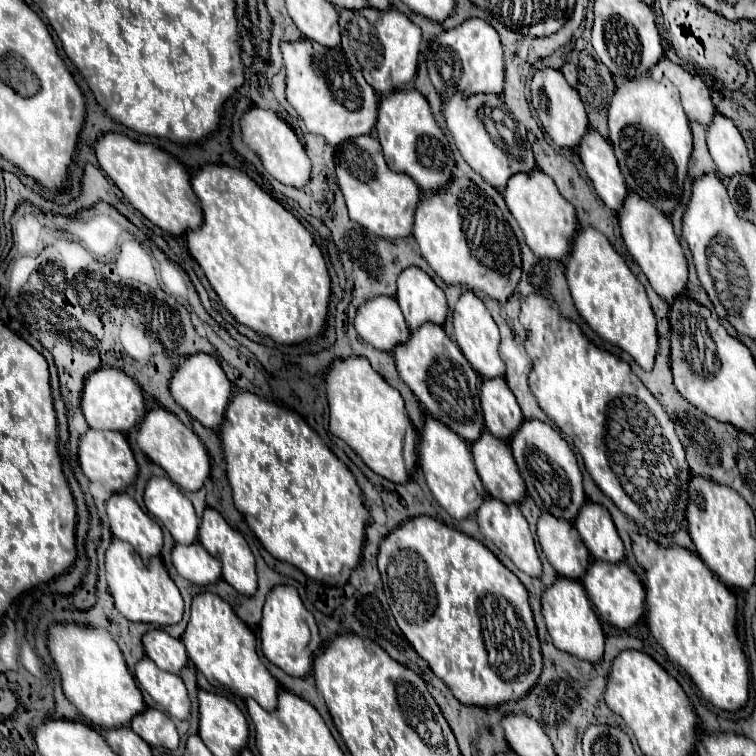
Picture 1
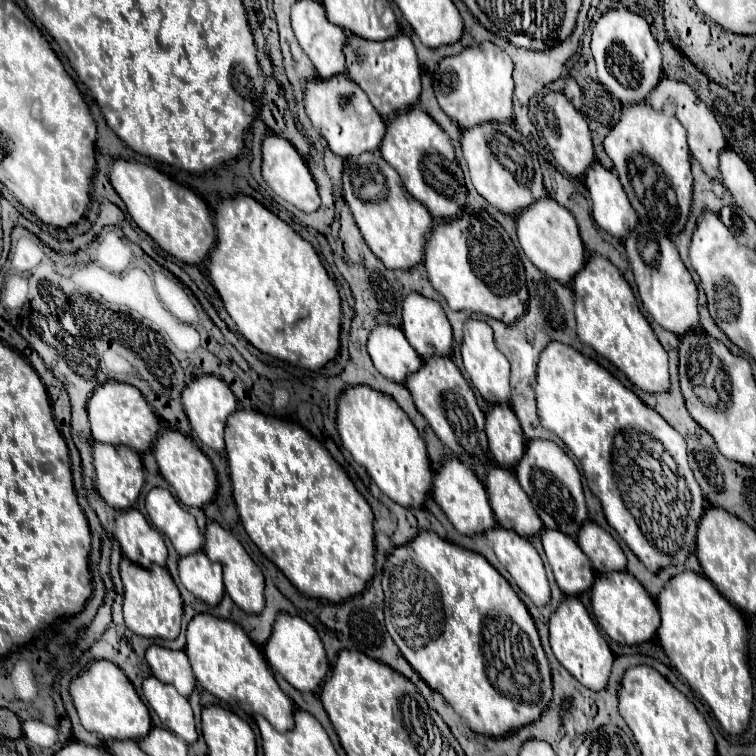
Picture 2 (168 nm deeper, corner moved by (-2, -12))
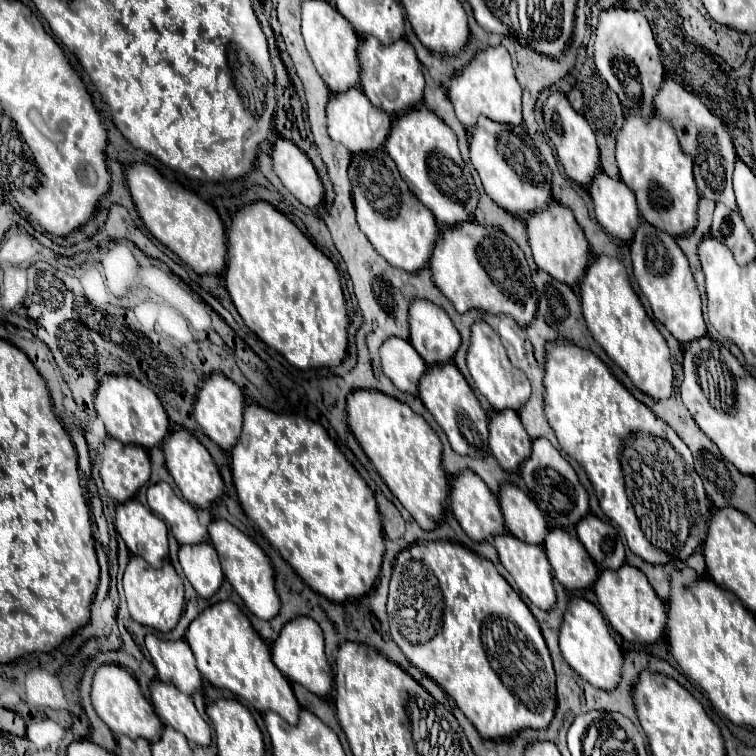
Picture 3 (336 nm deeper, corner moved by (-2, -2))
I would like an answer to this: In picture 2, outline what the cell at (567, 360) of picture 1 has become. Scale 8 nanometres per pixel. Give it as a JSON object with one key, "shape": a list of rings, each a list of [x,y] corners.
{"shape":[[[550,342],[542,350],[534,394],[540,422],[578,458],[590,490],[602,502],[608,524],[620,534],[628,548],[650,572],[658,572],[658,568],[670,564],[682,564],[692,550],[698,520],[704,512],[704,496],[688,466],[684,438],[606,368],[560,342]]]}

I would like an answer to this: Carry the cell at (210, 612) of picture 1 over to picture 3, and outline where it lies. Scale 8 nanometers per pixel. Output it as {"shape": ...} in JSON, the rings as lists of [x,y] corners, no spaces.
{"shape":[[[224,600],[204,608],[190,622],[186,642],[190,644],[198,670],[206,682],[248,700],[258,712],[272,710],[280,714],[288,724],[298,722],[300,704],[292,692],[290,682],[274,666],[270,658],[270,646],[256,634],[250,620],[234,602]]]}

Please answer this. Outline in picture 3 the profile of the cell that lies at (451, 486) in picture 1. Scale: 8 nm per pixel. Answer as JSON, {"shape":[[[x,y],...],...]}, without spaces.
{"shape":[[[464,470],[464,474],[460,472],[456,478],[452,478],[450,508],[452,508],[454,516],[456,516],[456,520],[460,522],[462,530],[474,542],[484,542],[484,540],[488,540],[488,536],[498,536],[498,534],[506,532],[498,498],[488,490],[488,486],[484,486],[484,482],[480,480],[480,476],[476,476],[470,470]]]}

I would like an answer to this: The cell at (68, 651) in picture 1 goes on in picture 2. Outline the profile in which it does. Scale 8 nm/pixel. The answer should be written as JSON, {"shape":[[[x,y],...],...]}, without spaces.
{"shape":[[[96,660],[96,664],[90,664],[86,672],[76,676],[76,680],[70,684],[70,696],[82,726],[96,732],[100,740],[140,740],[152,728],[148,708],[136,694],[132,682],[124,676],[124,672],[120,672],[120,668],[116,668],[116,664],[108,664],[108,660]]]}

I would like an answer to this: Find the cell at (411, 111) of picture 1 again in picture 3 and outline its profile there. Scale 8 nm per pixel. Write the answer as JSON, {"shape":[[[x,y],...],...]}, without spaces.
{"shape":[[[418,106],[400,116],[390,130],[386,150],[396,162],[402,178],[408,182],[408,188],[424,202],[424,206],[428,206],[428,210],[432,210],[440,224],[458,226],[460,222],[474,220],[478,190],[460,156],[454,132],[434,112]]]}

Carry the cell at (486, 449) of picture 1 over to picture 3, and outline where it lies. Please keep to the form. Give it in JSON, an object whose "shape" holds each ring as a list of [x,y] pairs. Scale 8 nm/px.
{"shape":[[[504,484],[500,490],[500,506],[506,520],[506,528],[512,536],[524,540],[526,544],[542,544],[548,524],[540,514],[538,506],[512,484]]]}

